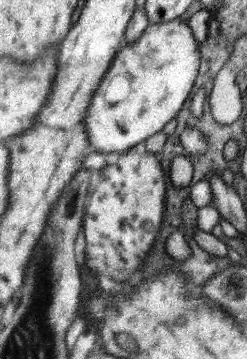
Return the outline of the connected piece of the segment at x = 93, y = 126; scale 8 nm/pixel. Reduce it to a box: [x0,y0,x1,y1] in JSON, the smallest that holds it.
[83,18,199,154]

